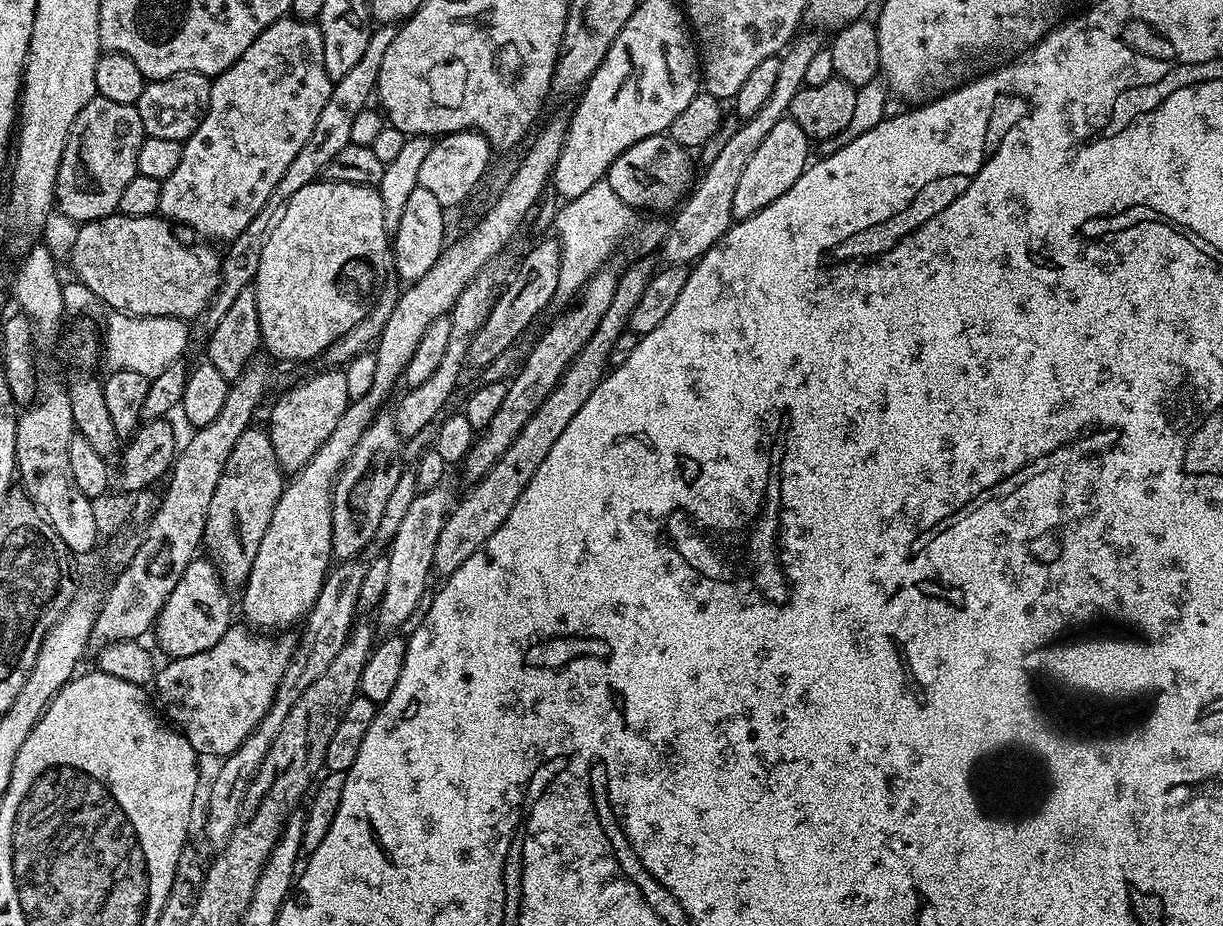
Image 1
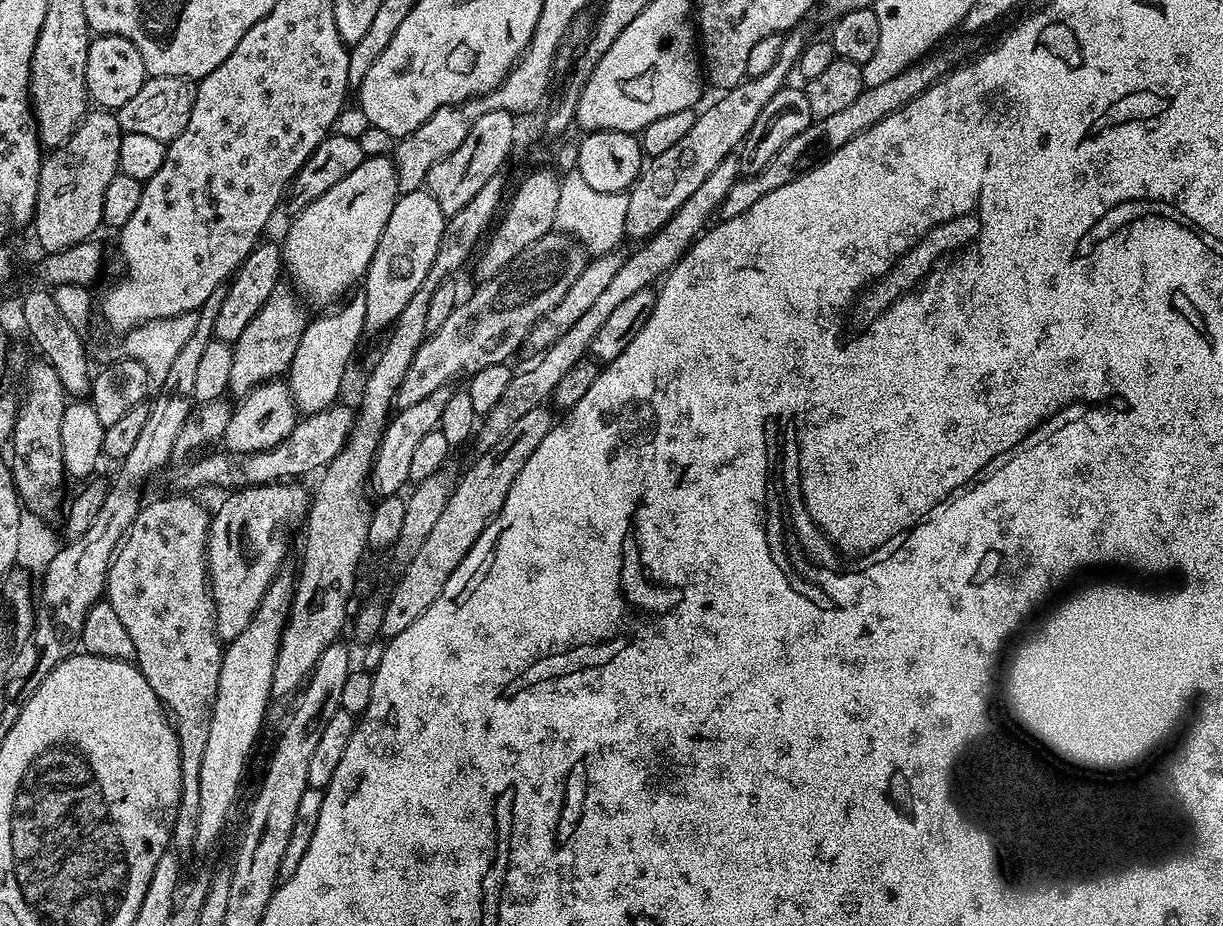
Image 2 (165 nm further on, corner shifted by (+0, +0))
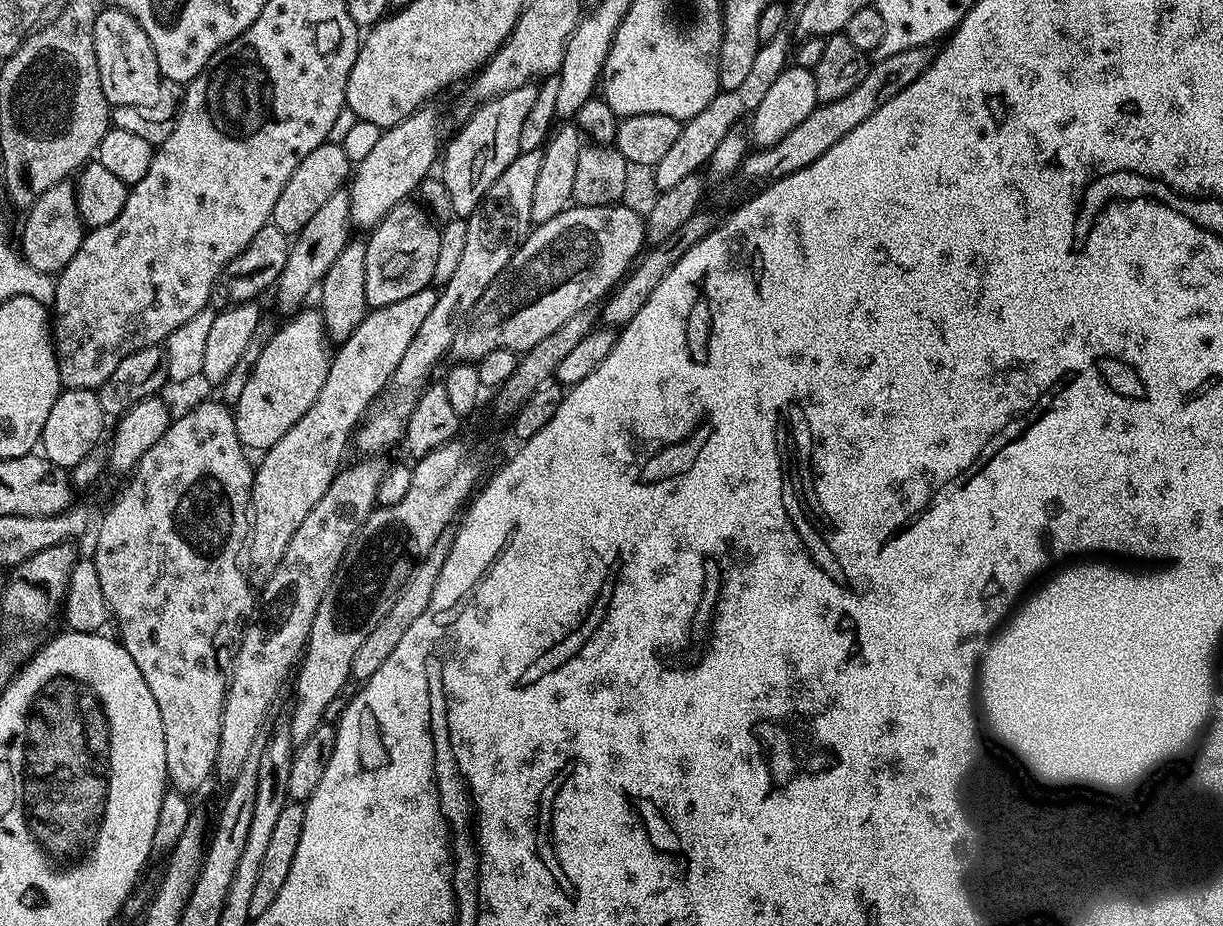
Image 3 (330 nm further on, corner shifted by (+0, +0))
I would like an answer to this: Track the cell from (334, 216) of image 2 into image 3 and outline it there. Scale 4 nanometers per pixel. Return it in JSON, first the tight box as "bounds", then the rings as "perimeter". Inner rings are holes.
{"bounds":[350,106,440,230],"perimeter":[[[432,106],[417,108],[414,114],[410,114],[402,122],[398,122],[392,128],[385,128],[381,131],[378,142],[374,146],[374,151],[362,158],[355,165],[354,175],[350,180],[350,214],[352,215],[351,223],[365,230],[371,230],[380,223],[380,219],[386,214],[390,214],[390,210],[394,210],[394,206],[405,203],[409,199],[408,196],[417,191],[421,182],[433,171],[434,165],[438,160],[438,149],[440,144],[440,120],[436,117],[436,112]]]}

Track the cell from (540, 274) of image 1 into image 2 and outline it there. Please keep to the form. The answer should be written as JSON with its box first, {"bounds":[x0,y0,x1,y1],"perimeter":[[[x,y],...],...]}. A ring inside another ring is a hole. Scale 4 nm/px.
{"bounds":[370,387,453,498],"perimeter":[[[451,387],[434,390],[434,394],[430,394],[430,398],[422,398],[422,402],[414,402],[414,406],[406,406],[399,409],[389,419],[376,451],[376,460],[372,464],[370,488],[377,497],[383,498],[397,495],[401,491],[400,487],[409,483],[408,475],[410,474],[410,462],[413,458],[414,450],[417,448],[418,442],[426,434],[439,429],[442,409],[446,406],[446,402],[450,402],[452,393],[453,389]]]}

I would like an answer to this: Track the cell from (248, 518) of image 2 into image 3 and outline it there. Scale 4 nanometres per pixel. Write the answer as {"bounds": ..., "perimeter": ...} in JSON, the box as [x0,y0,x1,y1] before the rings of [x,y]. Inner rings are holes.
{"bounds":[246,287,439,586],"perimeter":[[[433,287],[423,288],[410,298],[369,309],[362,322],[335,349],[328,365],[326,382],[318,390],[318,398],[274,442],[272,448],[263,453],[264,461],[257,463],[252,477],[252,503],[250,505],[250,539],[246,544],[246,568],[253,585],[263,586],[278,570],[294,530],[302,526],[306,514],[318,506],[318,498],[330,490],[330,482],[342,468],[340,459],[350,448],[350,437],[363,421],[388,379],[398,370],[414,334],[433,310],[439,293]]]}

